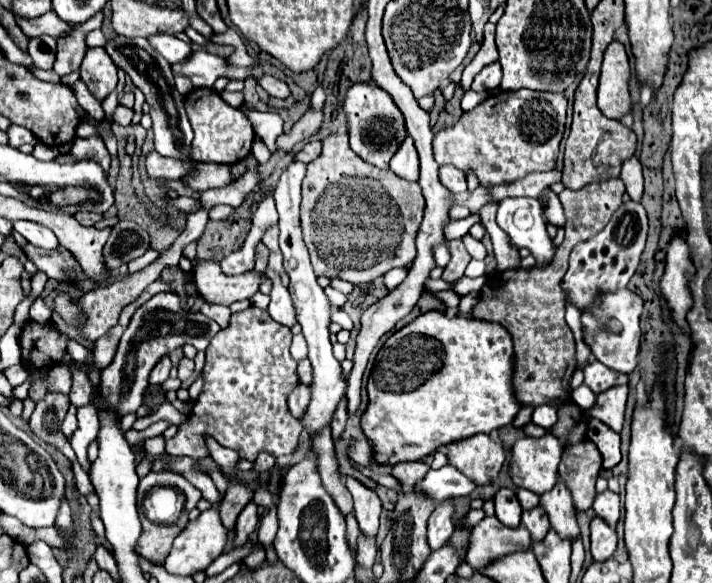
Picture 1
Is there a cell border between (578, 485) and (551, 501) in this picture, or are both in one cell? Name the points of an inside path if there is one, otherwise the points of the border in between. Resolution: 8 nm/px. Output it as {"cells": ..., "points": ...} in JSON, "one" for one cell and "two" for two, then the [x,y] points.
{"cells":"two","points":[[560,480],[563,481],[563,483],[566,485],[566,488],[568,488],[568,490],[570,491],[570,494],[572,495],[572,502],[577,513]]}

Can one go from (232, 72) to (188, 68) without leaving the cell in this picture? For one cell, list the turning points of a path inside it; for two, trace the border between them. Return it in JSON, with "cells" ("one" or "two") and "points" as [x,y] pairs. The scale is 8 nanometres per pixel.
{"cells":"one","points":[[210,71]]}

